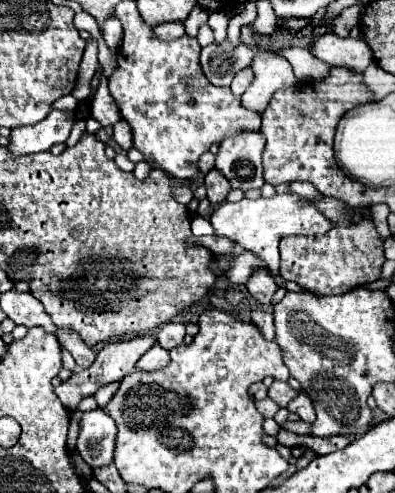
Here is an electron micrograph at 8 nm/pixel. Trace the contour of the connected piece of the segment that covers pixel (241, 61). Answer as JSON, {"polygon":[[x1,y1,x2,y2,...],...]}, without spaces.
{"polygon":[[228,41,212,47,202,49,202,61,212,63,212,71,204,71,208,81,216,87,228,87,234,73,238,73,244,67,250,67,254,57,254,51,248,49,244,43,240,47,232,47]]}

